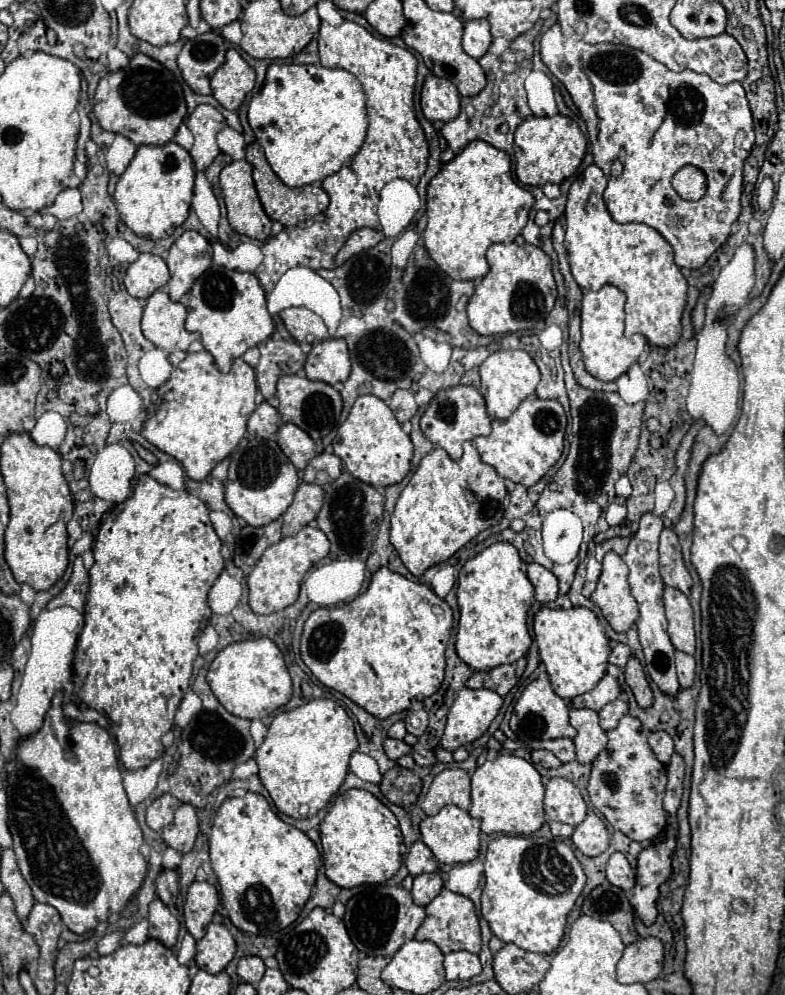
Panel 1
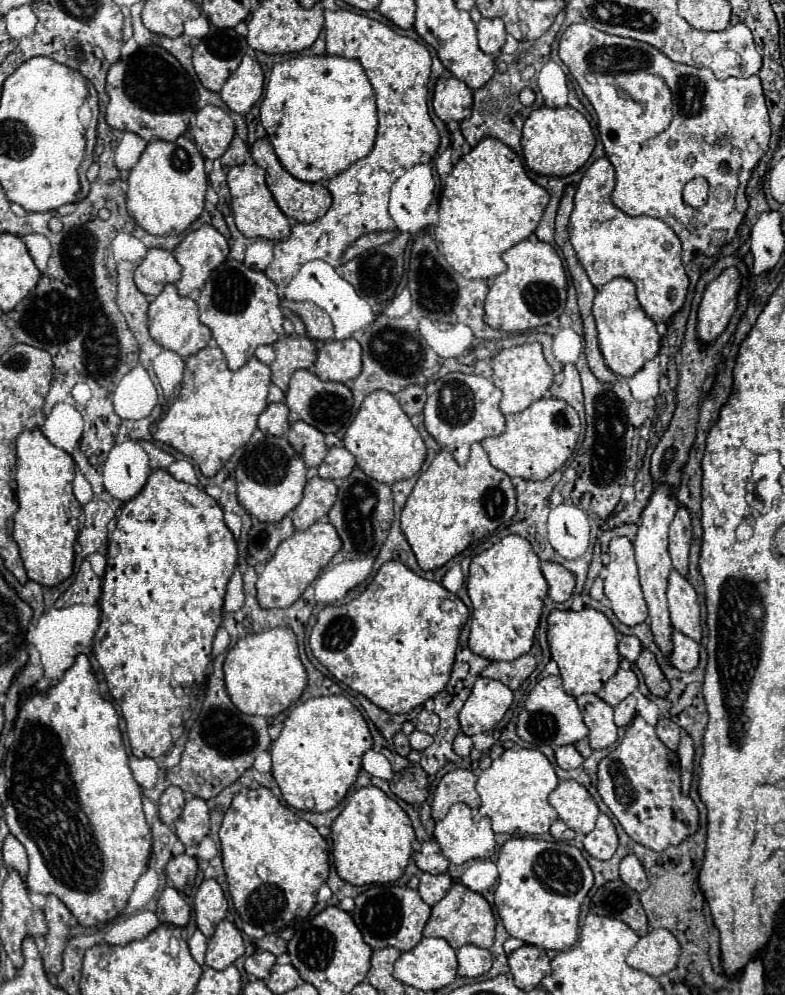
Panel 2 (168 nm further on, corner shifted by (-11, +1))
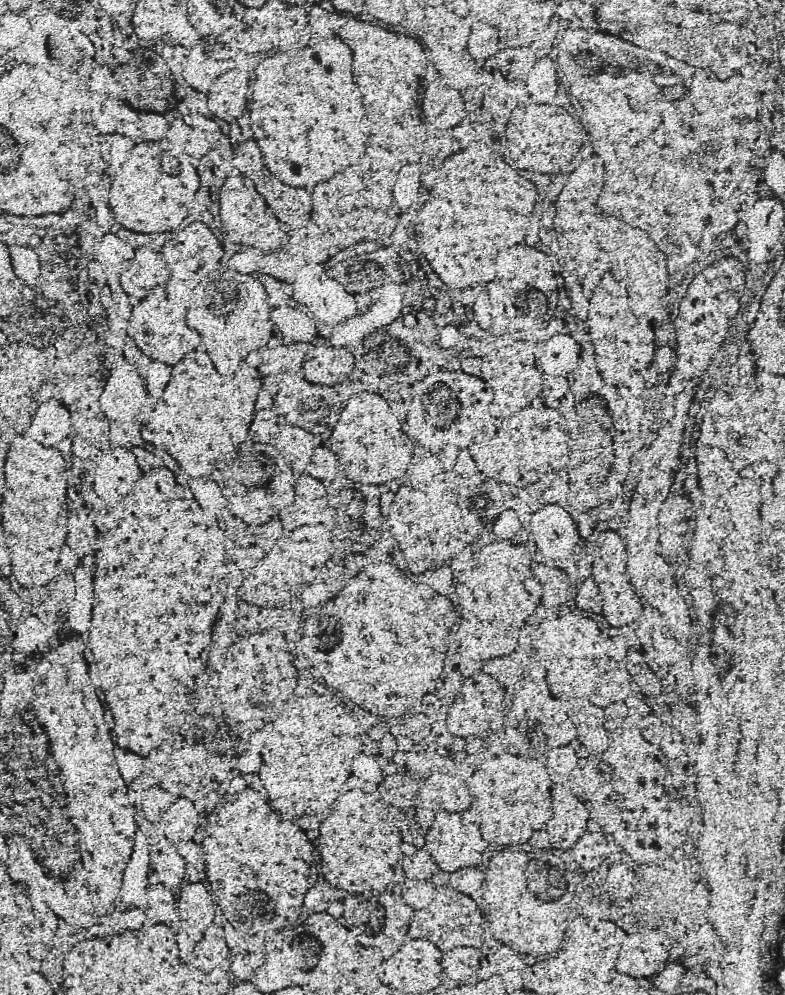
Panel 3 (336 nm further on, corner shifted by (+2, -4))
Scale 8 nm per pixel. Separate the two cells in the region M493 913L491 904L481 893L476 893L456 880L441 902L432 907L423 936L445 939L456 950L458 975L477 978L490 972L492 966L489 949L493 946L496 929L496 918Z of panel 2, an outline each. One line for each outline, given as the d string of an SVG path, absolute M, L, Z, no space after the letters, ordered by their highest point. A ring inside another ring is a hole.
M456 880L441 902L432 907L431 915L424 927L423 936L441 937L455 950L467 944L489 950L493 946L496 929L496 918L493 913L491 904L481 893L476 893Z
M467 944L456 950L456 957L459 976L477 978L490 972L492 956L487 949Z

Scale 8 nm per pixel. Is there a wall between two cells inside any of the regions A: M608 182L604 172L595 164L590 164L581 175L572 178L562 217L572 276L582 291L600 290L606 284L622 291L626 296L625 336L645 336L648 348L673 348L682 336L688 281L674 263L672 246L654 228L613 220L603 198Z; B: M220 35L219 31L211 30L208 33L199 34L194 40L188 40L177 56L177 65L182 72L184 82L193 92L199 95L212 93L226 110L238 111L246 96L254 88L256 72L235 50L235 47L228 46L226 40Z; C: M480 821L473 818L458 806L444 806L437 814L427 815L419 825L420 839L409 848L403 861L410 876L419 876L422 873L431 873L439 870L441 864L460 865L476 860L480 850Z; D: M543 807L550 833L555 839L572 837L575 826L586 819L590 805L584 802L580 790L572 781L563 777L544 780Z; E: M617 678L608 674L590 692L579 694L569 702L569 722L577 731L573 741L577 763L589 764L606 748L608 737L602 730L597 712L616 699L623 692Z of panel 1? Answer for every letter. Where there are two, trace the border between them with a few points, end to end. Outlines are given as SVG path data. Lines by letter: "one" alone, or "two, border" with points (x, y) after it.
A: one
B: two, border (228, 46), (223, 62), (211, 75), (209, 85), (212, 92)
C: two, border (420, 838), (430, 851), (441, 863)
D: two, border (548, 822), (556, 820), (569, 823), (574, 827)
E: two, border (569, 704), (578, 708), (587, 707), (596, 712)

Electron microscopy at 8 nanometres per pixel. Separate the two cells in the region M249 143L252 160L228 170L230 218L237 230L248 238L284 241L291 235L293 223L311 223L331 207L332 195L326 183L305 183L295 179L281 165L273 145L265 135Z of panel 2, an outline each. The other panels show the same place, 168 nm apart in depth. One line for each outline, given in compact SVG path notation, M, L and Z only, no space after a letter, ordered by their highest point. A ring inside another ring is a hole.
M262 135L261 139L257 139L255 143L252 142L253 141L249 143L252 157L251 161L266 171L266 185L284 215L290 218L293 223L304 224L311 223L323 217L332 204L332 195L331 192L327 190L326 183L305 183L305 181L295 179L293 175L290 175L290 173L283 168L279 158L277 158L273 145L271 145L265 135Z
M254 162L236 165L228 170L227 185L230 192L230 218L237 230L248 238L284 241L291 235L293 221L279 209L266 185L266 171Z

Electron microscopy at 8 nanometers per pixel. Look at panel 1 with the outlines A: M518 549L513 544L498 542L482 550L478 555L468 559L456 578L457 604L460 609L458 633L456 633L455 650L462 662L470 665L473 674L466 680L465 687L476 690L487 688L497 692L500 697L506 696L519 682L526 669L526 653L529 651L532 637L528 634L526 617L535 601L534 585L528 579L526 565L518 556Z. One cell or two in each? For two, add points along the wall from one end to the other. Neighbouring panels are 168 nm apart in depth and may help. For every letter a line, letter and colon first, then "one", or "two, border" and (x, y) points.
A: two, border (524, 657), (522, 656), (510, 663), (496, 665), (486, 671), (473, 671)

